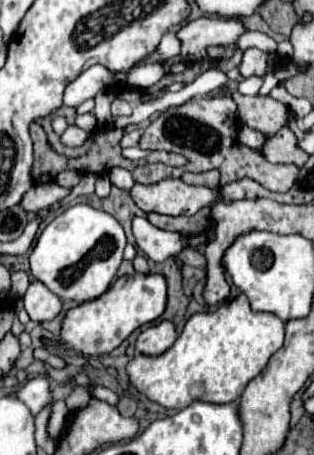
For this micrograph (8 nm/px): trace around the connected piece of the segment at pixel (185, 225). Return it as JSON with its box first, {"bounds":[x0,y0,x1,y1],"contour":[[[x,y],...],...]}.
{"bounds":[146,206,210,232],"contour":[[[204,206],[202,210],[198,210],[198,214],[194,216],[164,216],[164,214],[146,214],[146,218],[162,228],[162,230],[172,230],[172,232],[196,232],[200,230],[204,224],[206,224],[206,218],[208,218],[208,212],[210,212],[210,206]]]}

